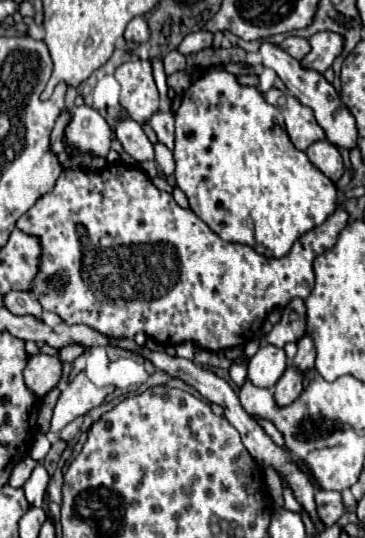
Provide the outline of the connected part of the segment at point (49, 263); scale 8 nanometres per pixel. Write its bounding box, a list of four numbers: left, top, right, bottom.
[17,163,347,351]

